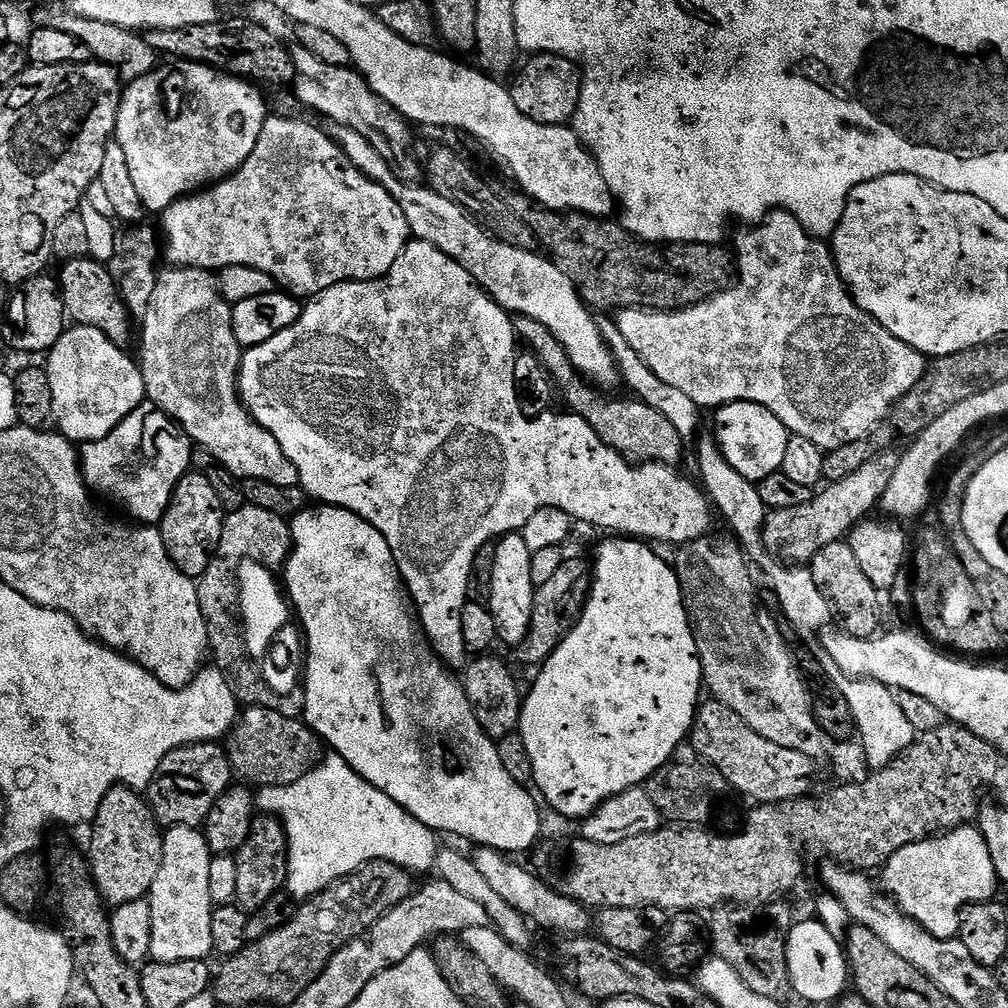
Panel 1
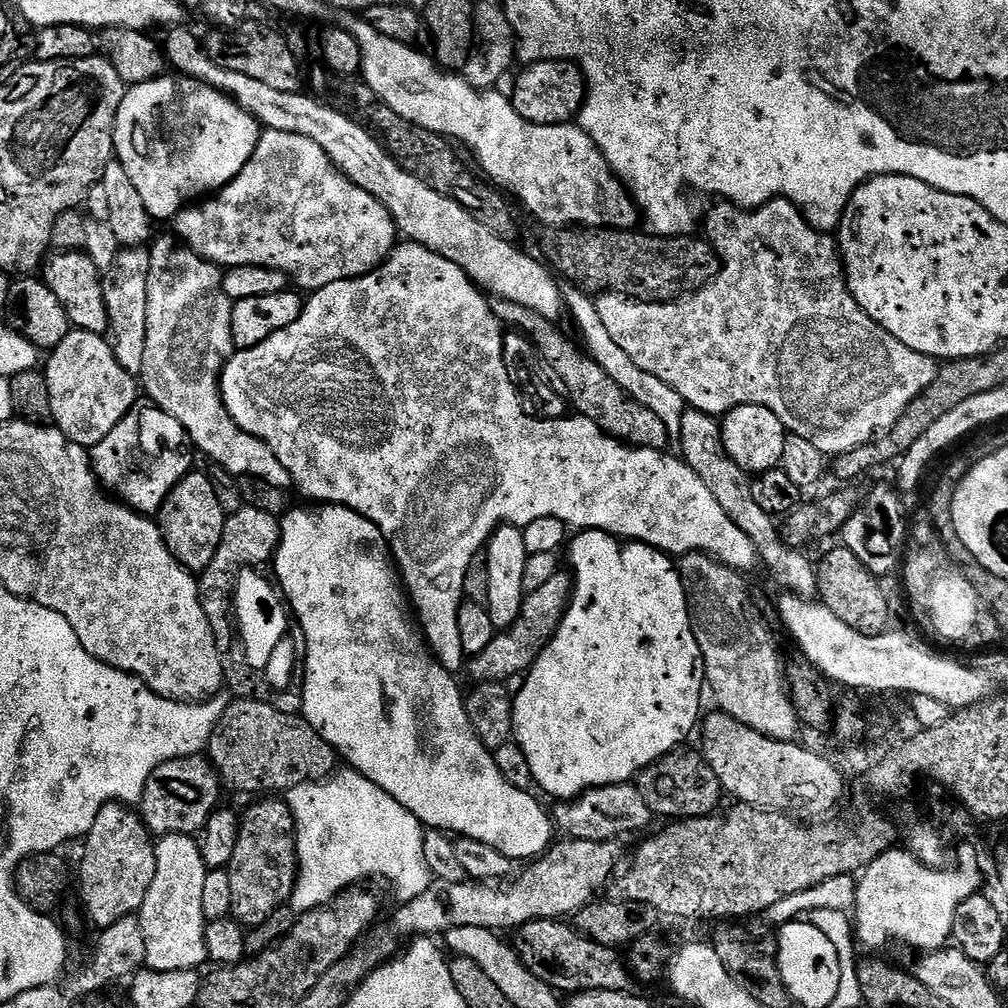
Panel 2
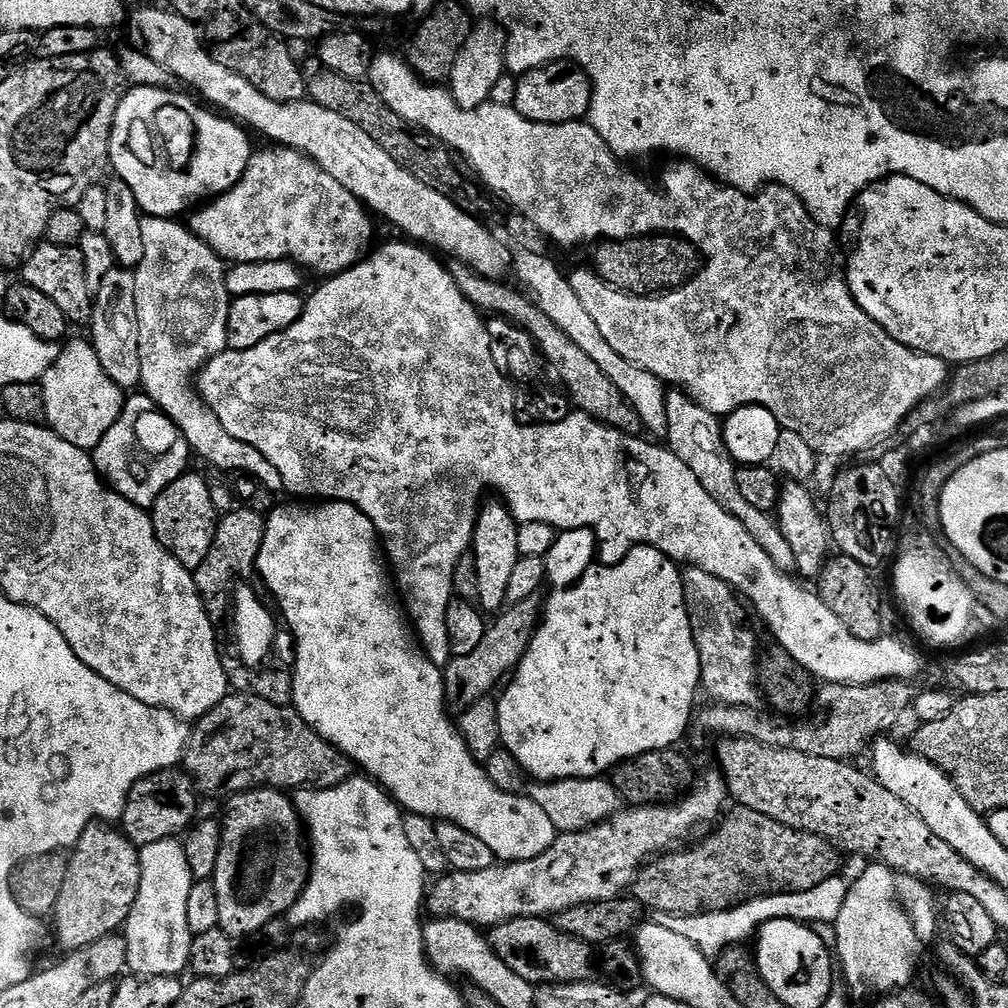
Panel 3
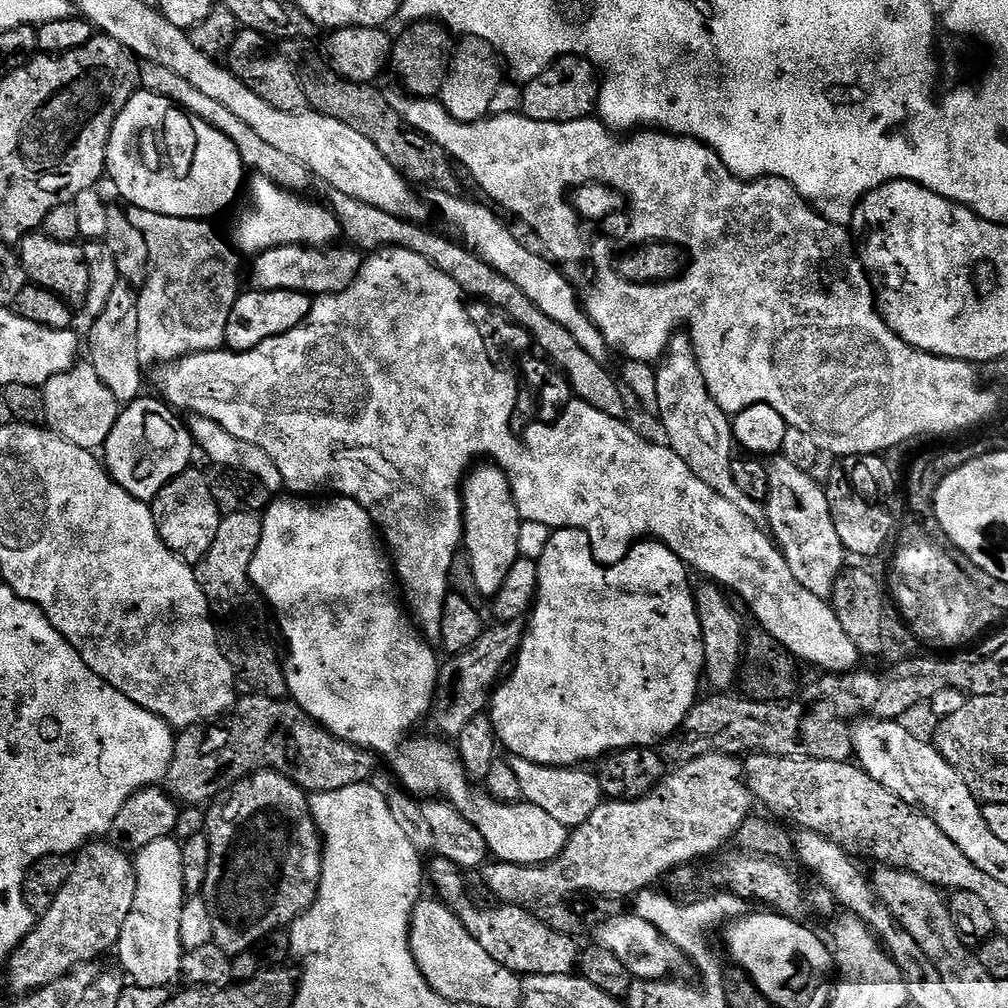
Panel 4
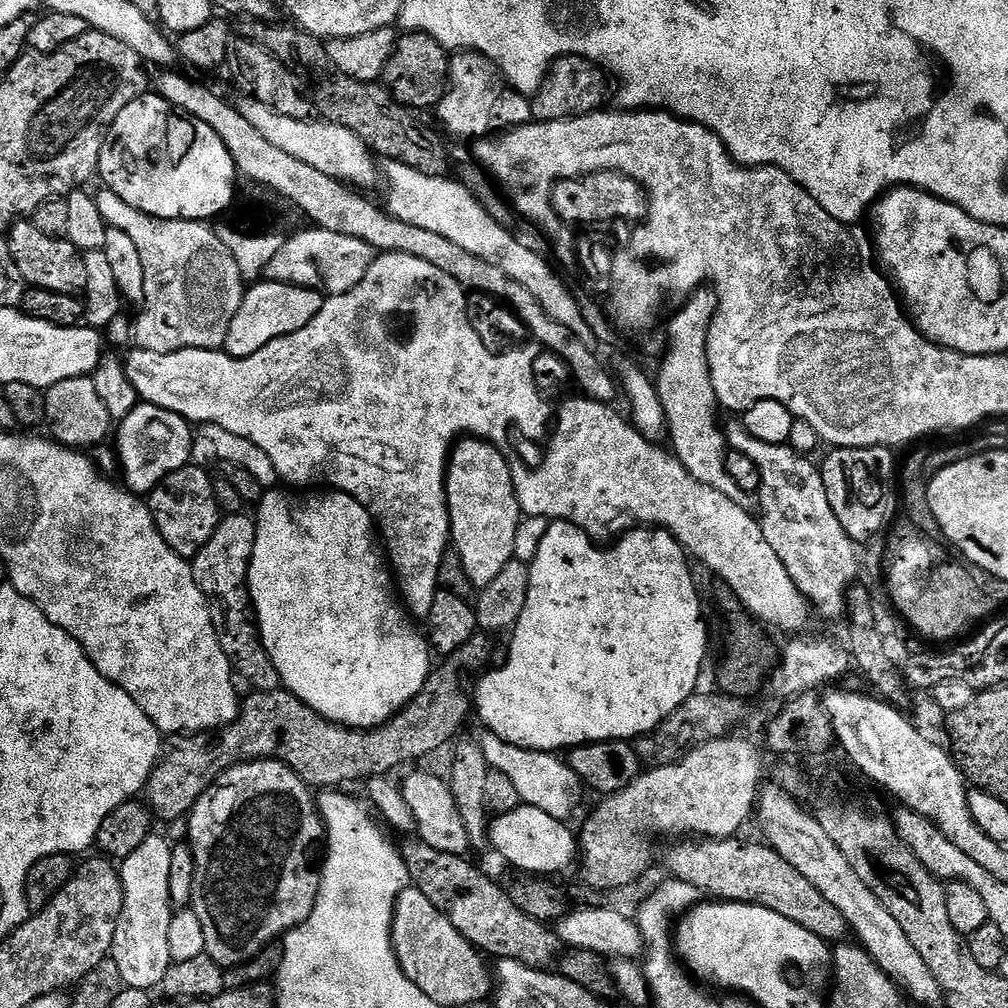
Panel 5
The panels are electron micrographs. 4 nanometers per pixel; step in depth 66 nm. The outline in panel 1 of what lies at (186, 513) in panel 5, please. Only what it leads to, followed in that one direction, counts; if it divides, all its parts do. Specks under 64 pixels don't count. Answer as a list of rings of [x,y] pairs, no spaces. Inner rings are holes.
[[[190,470],[176,483],[172,500],[158,527],[174,566],[178,566],[182,574],[198,578],[208,569],[222,538],[225,515],[226,509],[218,498],[218,490],[214,490],[204,473]]]

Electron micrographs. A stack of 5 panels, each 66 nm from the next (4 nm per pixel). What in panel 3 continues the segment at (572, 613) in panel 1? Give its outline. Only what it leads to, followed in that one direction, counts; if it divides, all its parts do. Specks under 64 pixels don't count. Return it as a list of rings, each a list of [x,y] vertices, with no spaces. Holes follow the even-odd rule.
[[[539,595],[526,598],[518,604],[505,607],[495,617],[496,621],[488,624],[486,634],[478,650],[473,650],[465,656],[457,656],[443,669],[444,692],[449,705],[452,704],[459,710],[467,710],[476,703],[491,697],[492,687],[520,665],[521,658],[526,654],[528,643],[532,641],[542,616],[542,600]]]

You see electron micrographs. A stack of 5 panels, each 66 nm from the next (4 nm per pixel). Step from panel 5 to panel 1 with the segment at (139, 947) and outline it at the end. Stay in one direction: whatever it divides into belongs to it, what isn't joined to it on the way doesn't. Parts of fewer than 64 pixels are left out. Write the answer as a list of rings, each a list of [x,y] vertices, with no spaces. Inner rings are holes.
[[[178,826],[164,832],[164,853],[158,878],[147,897],[152,919],[151,959],[156,964],[177,964],[209,959],[212,946],[212,895],[210,862],[214,853],[200,828]]]

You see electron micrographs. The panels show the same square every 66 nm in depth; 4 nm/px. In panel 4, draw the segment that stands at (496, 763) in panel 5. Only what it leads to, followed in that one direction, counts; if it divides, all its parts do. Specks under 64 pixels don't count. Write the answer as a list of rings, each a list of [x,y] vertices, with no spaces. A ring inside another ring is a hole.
[[[512,756],[510,763],[514,775],[522,785],[524,800],[538,806],[538,810],[546,810],[550,818],[562,822],[562,826],[569,830],[582,826],[594,814],[596,807],[605,799],[602,786],[598,782],[595,771],[583,772],[583,767],[550,768],[547,764],[530,762],[521,756]]]

